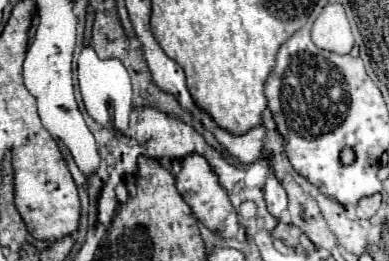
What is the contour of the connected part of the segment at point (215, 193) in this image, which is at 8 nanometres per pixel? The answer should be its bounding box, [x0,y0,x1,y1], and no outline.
[177,154,239,240]

